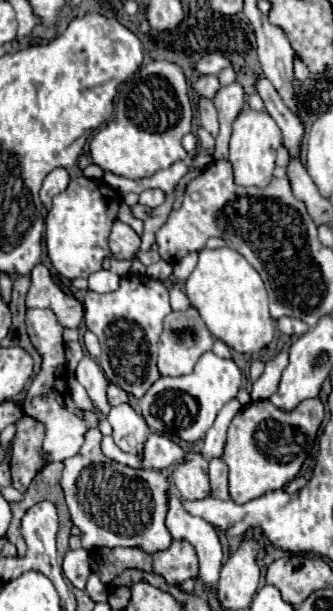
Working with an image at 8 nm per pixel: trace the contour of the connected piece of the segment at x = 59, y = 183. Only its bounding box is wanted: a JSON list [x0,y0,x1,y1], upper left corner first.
[41,168,69,208]

